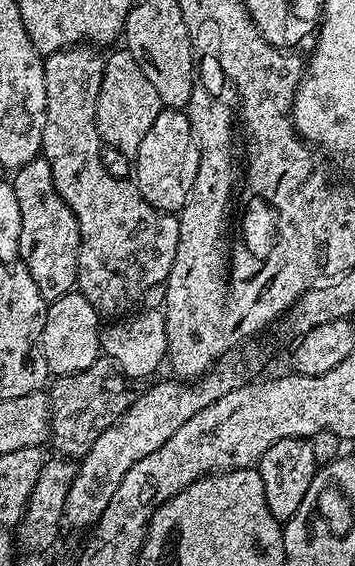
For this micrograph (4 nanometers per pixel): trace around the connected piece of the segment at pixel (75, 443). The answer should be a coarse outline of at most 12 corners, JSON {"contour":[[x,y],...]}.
{"contour":[[98,368],[49,385],[49,445],[81,459],[133,392]]}

